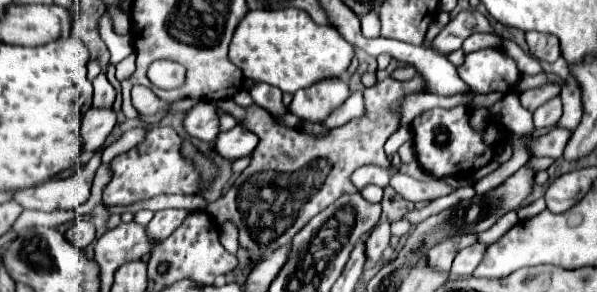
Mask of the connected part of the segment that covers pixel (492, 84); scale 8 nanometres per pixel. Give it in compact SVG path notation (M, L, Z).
M496 47L468 53L458 67L458 75L474 93L510 93L520 81L516 61Z

